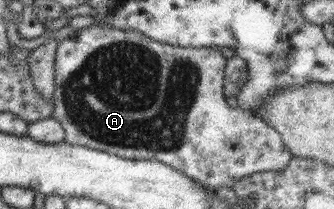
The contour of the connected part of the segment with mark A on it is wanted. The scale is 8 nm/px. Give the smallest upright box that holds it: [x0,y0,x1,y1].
[51,24,292,189]

